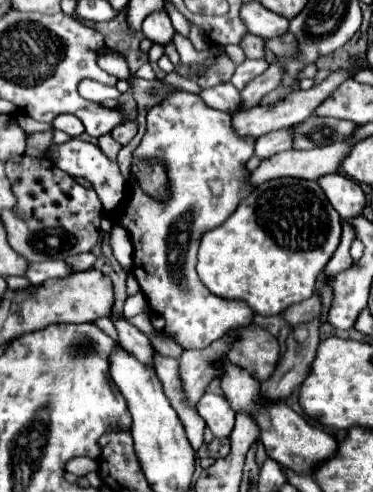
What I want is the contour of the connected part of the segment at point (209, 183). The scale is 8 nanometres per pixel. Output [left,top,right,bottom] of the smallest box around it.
[118,90,254,350]

